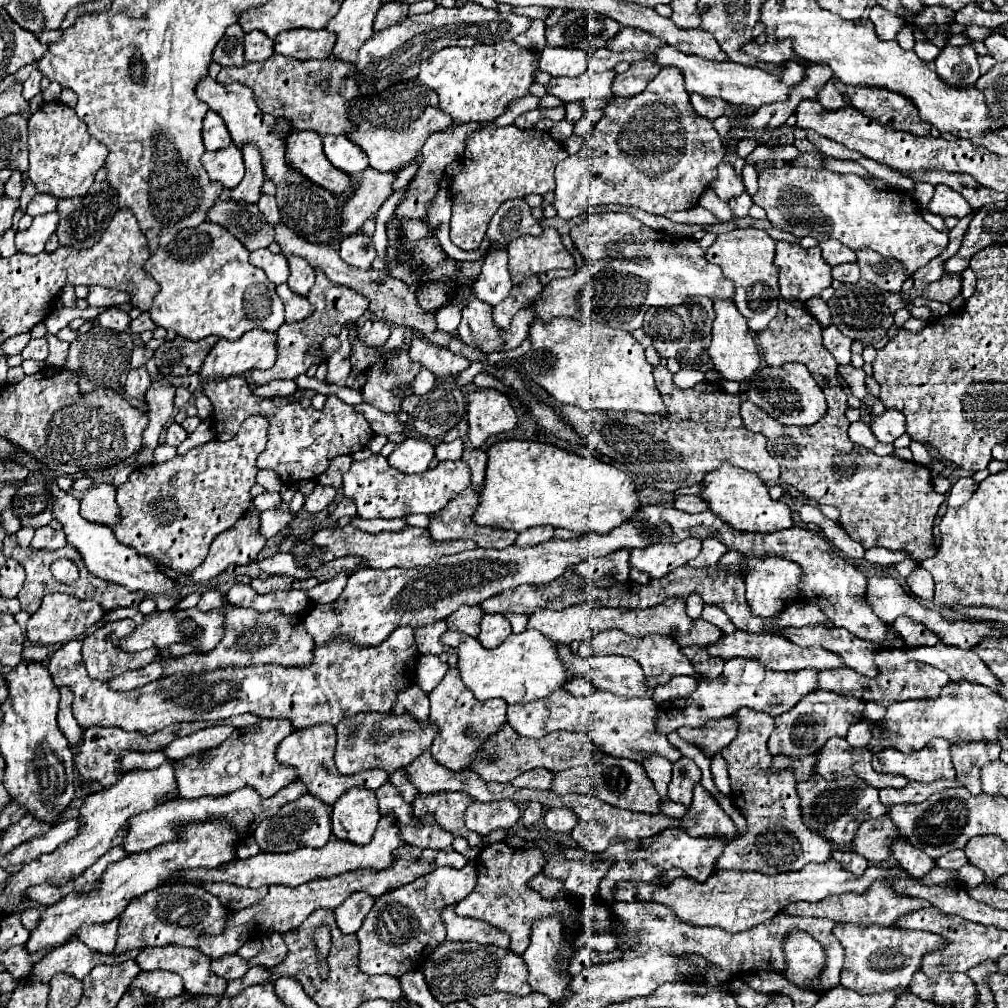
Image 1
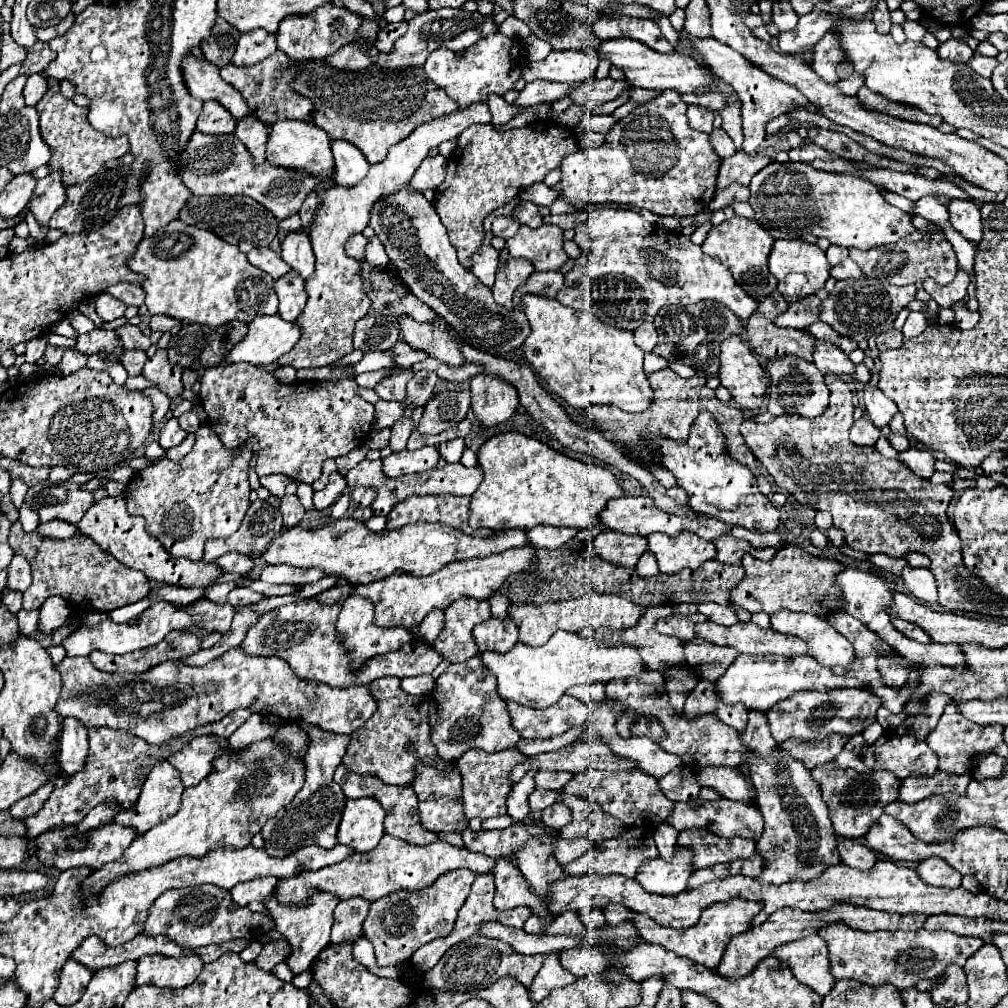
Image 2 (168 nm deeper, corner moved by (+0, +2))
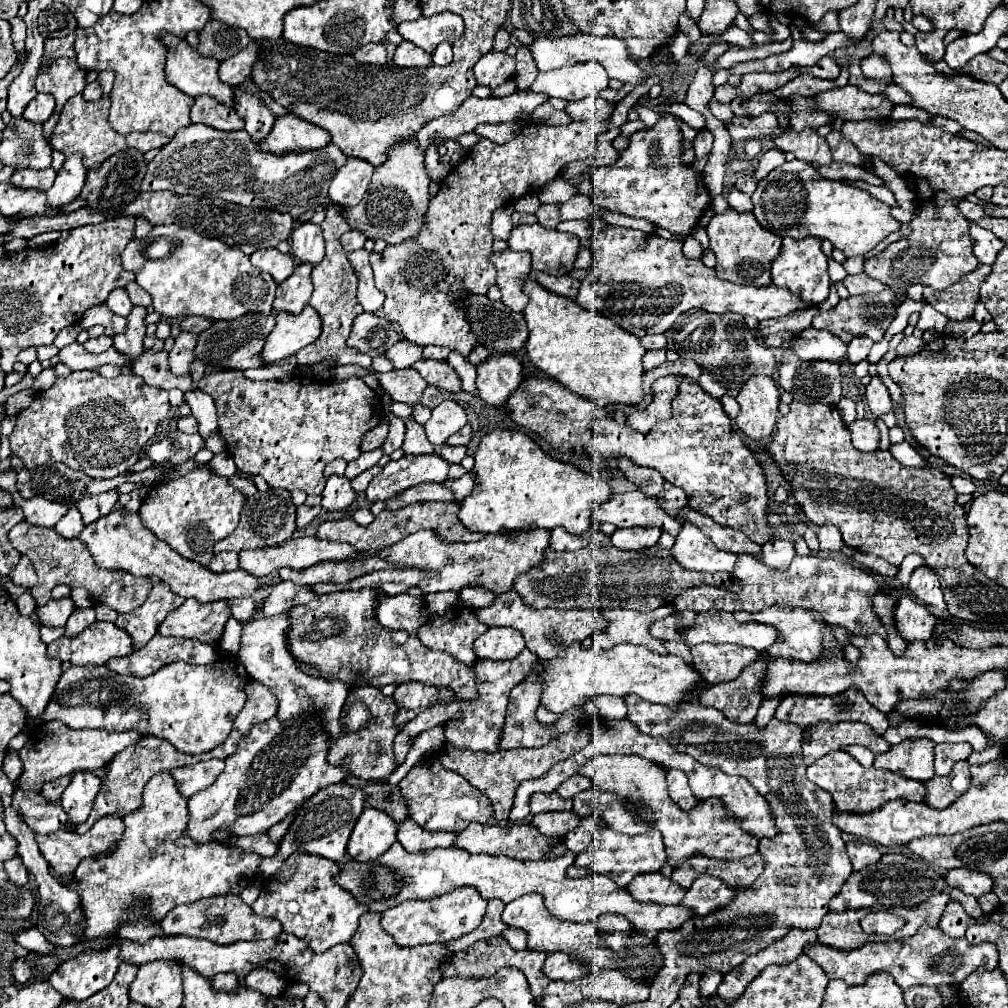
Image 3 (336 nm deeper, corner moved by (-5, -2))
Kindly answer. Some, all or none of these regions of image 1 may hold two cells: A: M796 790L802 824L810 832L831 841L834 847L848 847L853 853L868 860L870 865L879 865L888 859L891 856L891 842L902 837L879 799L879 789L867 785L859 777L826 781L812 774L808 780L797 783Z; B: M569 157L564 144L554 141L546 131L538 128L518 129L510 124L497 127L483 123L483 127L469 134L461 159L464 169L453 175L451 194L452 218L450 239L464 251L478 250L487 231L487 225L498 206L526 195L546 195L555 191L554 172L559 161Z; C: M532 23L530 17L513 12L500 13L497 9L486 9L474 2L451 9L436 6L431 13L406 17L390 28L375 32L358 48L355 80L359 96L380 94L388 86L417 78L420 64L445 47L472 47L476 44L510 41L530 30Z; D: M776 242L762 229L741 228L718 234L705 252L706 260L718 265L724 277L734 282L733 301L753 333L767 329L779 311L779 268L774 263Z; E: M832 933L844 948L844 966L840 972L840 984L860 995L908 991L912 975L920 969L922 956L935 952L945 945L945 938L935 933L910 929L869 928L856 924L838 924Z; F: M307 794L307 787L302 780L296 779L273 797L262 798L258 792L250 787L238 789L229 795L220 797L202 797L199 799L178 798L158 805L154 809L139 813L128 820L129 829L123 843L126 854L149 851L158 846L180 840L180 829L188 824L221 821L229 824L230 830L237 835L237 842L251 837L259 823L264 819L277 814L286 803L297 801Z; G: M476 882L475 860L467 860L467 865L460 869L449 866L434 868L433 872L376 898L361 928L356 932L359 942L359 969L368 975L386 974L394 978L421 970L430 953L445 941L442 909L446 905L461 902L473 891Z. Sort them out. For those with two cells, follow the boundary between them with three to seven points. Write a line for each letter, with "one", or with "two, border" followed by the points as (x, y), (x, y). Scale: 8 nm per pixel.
A: two, border (886, 814), (884, 813), (875, 818), (865, 820), (854, 833), (849, 848)
B: one
C: one
D: one
E: one
F: one
G: one

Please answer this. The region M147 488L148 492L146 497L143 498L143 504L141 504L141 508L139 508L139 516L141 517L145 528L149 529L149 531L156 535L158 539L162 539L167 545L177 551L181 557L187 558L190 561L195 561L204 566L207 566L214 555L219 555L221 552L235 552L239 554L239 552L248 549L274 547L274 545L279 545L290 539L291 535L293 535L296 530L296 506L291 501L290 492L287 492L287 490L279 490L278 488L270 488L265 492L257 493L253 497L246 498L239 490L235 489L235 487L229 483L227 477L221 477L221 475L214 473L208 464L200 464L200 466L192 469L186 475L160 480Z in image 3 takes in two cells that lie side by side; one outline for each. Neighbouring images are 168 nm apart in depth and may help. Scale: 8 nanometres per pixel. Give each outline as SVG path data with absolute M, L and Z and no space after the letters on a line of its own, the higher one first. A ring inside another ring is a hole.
M200 464L186 475L160 480L147 488L139 508L145 528L181 557L204 566L214 556L214 545L234 534L246 505L246 497L229 483L227 477L214 473L208 464Z
M270 488L269 490L257 493L253 497L246 498L246 505L243 508L239 526L234 534L228 535L214 545L213 554L221 552L238 553L248 549L259 549L274 547L291 538L296 530L296 506L291 501L290 492Z

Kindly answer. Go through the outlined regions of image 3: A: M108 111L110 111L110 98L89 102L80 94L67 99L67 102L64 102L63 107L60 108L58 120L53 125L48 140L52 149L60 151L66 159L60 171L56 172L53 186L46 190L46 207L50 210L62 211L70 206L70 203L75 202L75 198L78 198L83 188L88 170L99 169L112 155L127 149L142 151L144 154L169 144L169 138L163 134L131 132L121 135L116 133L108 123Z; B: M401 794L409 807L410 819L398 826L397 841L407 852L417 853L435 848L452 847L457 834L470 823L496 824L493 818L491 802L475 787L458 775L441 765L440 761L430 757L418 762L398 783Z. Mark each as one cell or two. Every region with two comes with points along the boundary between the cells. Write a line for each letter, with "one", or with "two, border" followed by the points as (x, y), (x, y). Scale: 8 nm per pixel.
A: two, border (66, 158), (75, 153), (80, 153), (82, 155), (82, 164), (88, 169)
B: two, border (410, 819), (412, 818), (421, 827), (429, 831), (451, 831), (456, 834)

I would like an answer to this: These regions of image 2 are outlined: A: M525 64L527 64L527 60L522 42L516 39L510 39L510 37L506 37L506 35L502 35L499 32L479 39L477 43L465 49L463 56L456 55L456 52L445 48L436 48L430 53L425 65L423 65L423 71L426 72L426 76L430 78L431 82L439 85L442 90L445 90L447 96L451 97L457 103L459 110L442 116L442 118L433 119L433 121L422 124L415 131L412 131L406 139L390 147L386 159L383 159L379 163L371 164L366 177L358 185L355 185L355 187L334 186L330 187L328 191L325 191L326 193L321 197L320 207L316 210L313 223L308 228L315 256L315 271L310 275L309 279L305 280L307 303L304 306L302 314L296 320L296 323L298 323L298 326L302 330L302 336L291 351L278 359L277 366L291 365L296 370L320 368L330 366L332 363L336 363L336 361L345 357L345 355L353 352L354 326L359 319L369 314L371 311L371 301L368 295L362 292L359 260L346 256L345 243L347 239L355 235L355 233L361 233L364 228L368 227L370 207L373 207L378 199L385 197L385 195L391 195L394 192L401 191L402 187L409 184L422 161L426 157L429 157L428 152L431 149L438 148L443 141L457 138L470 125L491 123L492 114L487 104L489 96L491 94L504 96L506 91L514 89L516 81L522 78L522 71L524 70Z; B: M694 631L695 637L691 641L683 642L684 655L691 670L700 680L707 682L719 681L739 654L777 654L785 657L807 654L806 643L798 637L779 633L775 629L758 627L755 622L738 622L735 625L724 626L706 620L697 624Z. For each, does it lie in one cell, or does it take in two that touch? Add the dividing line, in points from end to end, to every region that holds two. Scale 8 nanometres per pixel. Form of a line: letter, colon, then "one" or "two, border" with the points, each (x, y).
A: two, border (486, 103), (474, 101), (459, 110)
B: two, border (695, 636), (700, 636), (715, 644), (731, 646), (739, 653)

